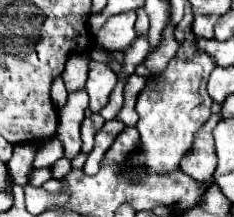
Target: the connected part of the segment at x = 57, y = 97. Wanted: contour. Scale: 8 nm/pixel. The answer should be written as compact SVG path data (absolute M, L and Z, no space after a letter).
M56 76L54 82L52 82L52 100L54 104L58 106L58 109L62 108L67 101L68 93L65 88L65 84L61 76Z

